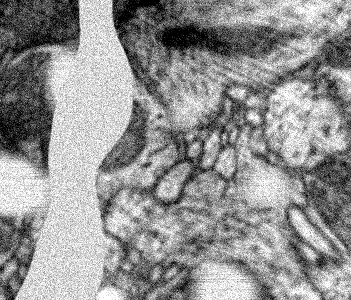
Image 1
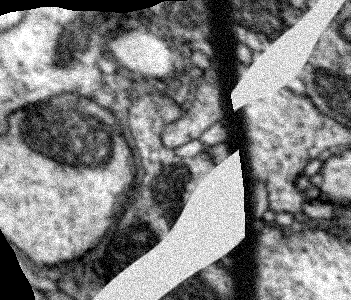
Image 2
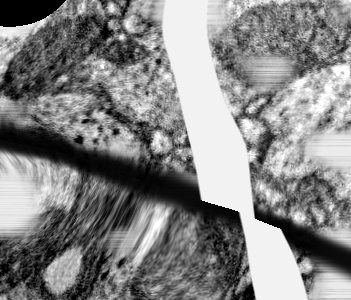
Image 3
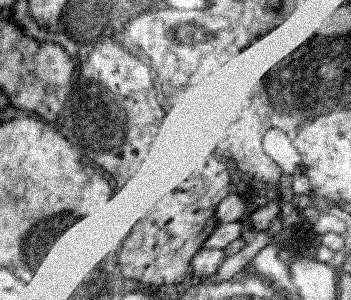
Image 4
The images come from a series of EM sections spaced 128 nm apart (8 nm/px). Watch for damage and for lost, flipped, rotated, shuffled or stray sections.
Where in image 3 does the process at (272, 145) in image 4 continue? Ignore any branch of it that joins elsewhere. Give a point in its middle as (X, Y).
(251, 132)

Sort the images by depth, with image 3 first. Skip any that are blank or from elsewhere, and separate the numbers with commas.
3, 4, 1, 2

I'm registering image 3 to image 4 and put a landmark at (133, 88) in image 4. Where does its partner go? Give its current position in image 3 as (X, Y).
(68, 112)

